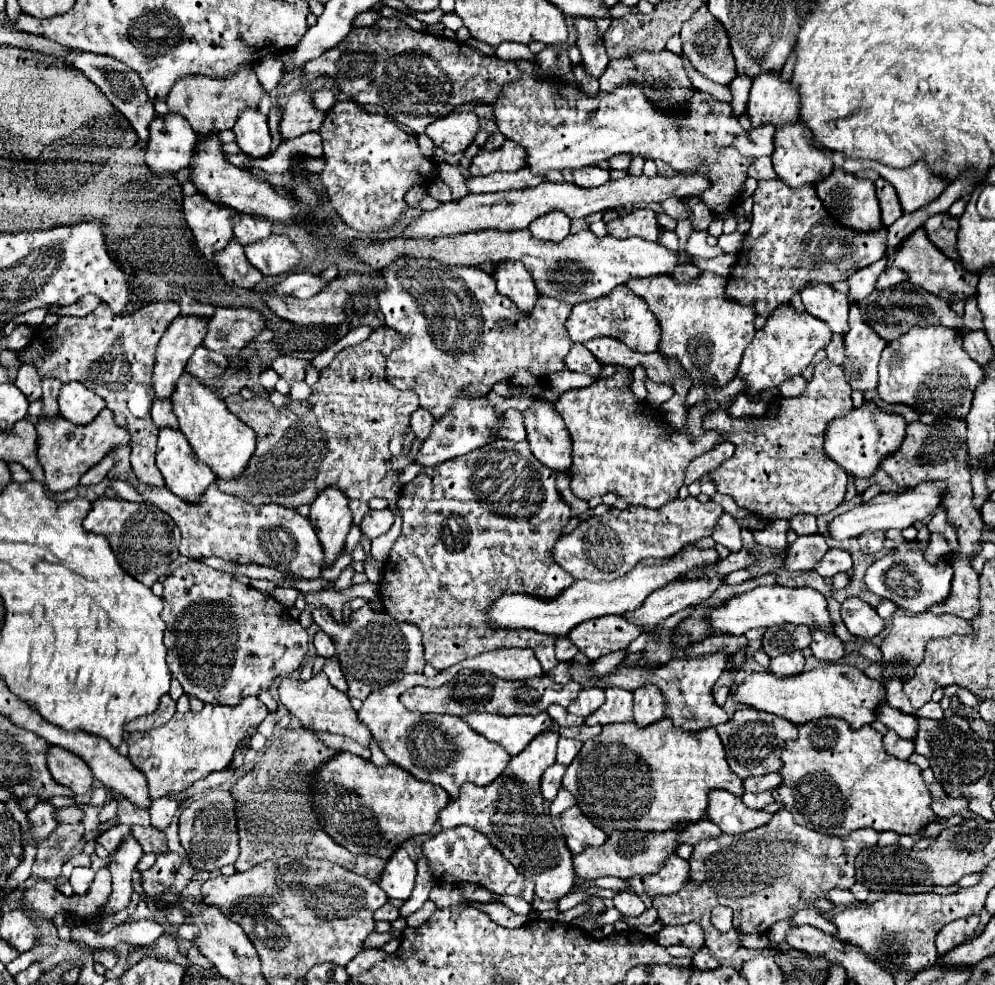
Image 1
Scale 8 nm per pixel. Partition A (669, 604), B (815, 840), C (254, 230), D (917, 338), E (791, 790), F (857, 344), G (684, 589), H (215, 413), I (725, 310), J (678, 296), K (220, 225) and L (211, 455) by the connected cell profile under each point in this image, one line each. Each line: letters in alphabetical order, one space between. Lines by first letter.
A G
B
C
D
E
F
H L
I J
K

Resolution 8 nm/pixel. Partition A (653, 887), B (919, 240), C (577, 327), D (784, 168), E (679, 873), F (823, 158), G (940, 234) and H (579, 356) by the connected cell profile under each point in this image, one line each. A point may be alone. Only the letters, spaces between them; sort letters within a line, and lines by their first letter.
A E
B
C
D F
G
H

